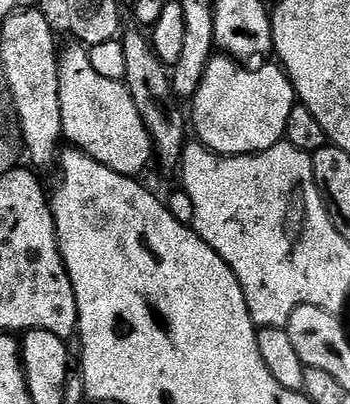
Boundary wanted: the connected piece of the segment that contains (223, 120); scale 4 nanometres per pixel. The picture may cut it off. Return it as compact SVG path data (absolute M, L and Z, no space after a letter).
M216 55L213 56L210 63L207 65L206 71L203 73L202 83L199 85L198 91L195 93L192 98L192 113L190 109L190 119L192 119L192 129L193 132L198 135L197 140L207 146L209 150L213 153L219 153L221 156L240 156L242 154L250 154L250 153L261 153L264 150L269 150L270 147L279 144L283 138L286 129L286 122L290 117L290 111L293 110L295 104L297 104L298 98L296 95L296 91L292 85L292 81L289 80L288 74L285 73L283 68L276 63L273 65L264 65L258 69L248 69L252 67L242 66L239 62L233 61L230 57L226 55Z

